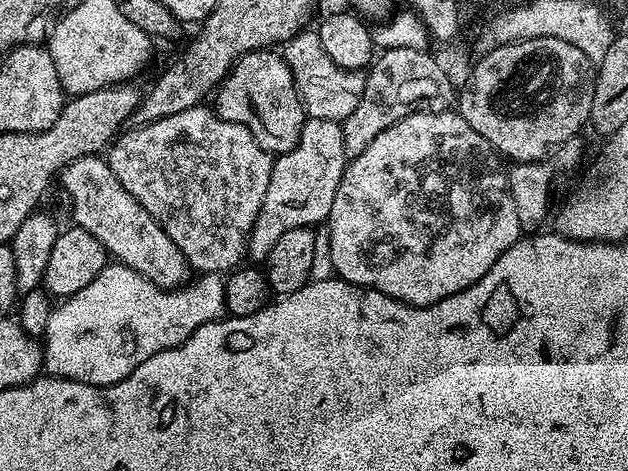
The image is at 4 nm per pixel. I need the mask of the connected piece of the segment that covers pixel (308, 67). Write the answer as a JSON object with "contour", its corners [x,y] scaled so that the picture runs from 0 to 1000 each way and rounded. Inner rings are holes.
{"contour":[[[484,62],[478,72],[468,74],[451,98],[449,119],[465,146],[468,176],[489,251],[545,261],[567,231],[581,189],[581,161],[572,153],[549,151],[535,138],[518,110],[505,64]]]}

